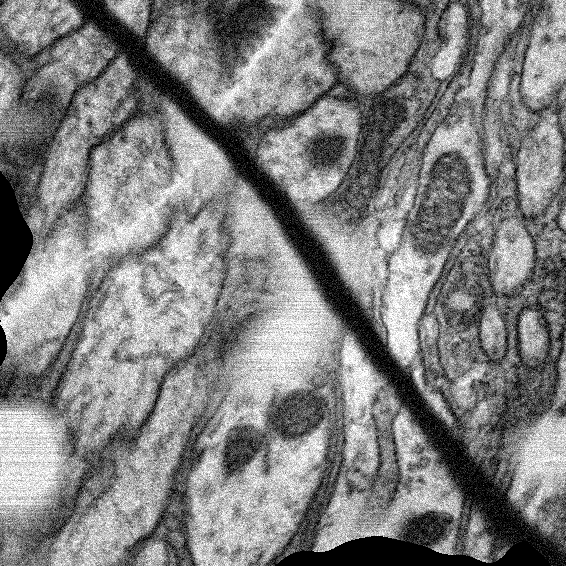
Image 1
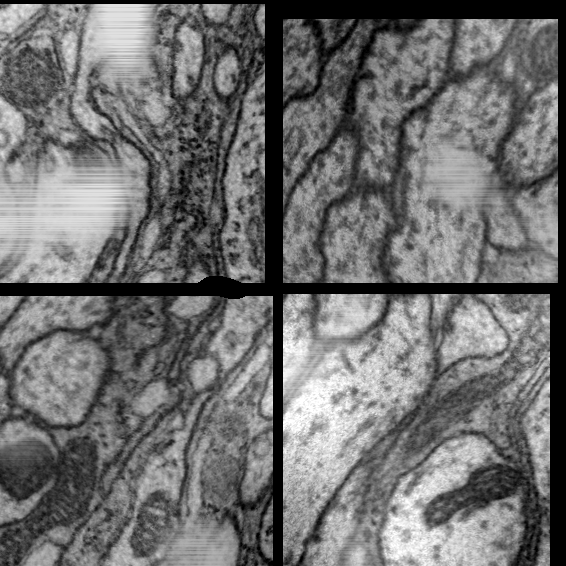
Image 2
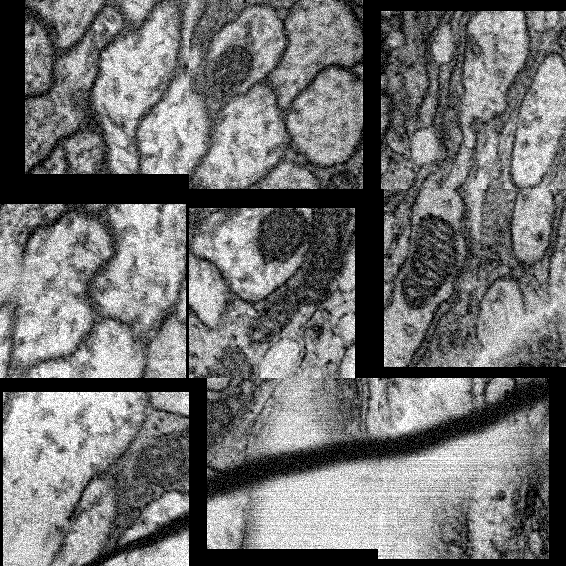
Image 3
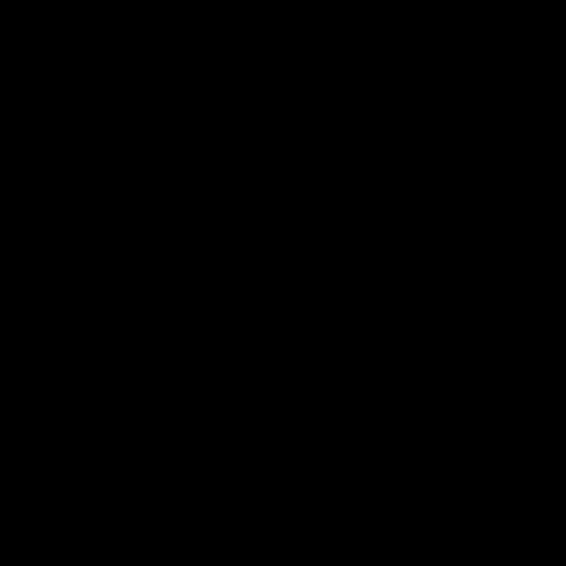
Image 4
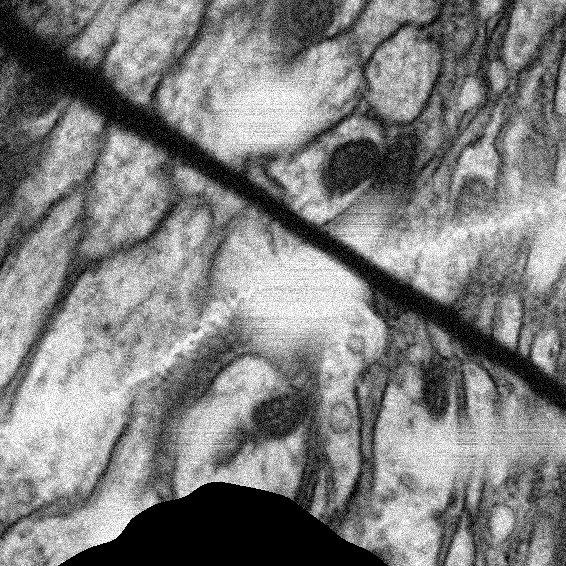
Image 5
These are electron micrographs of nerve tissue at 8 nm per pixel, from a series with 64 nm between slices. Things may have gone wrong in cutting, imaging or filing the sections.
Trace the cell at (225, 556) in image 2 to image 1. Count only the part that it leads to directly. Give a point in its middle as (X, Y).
(511, 266)

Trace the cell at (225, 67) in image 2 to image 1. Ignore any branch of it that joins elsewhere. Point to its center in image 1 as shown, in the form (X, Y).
(535, 350)

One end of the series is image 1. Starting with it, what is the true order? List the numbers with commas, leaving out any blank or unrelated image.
1, 3, 5, 2

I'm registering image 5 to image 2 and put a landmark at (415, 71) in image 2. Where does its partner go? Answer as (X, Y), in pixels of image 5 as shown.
(161, 44)

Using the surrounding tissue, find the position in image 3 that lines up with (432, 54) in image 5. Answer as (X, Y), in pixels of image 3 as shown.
(358, 97)

